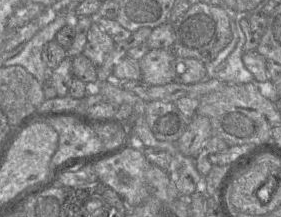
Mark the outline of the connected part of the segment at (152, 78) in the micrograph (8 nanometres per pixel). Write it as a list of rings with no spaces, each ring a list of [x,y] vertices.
[[[151,49],[139,61],[142,81],[149,86],[161,86],[173,82],[175,55],[167,49]]]

